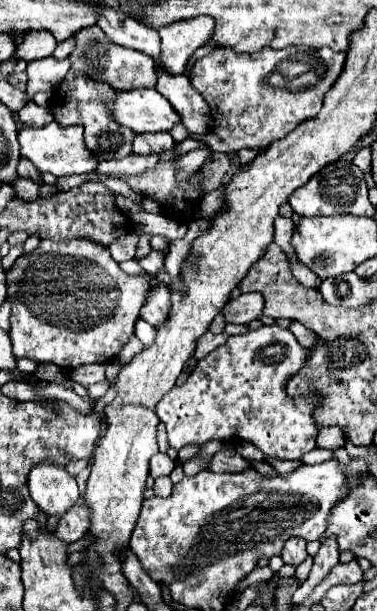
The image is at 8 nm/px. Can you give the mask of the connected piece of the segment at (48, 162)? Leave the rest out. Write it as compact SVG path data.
M55 121L43 127L21 125L19 129L19 143L21 143L21 157L29 159L37 165L39 171L53 173L57 177L75 175L75 173L91 173L97 167L97 161L89 149L83 145L83 127L61 127Z

